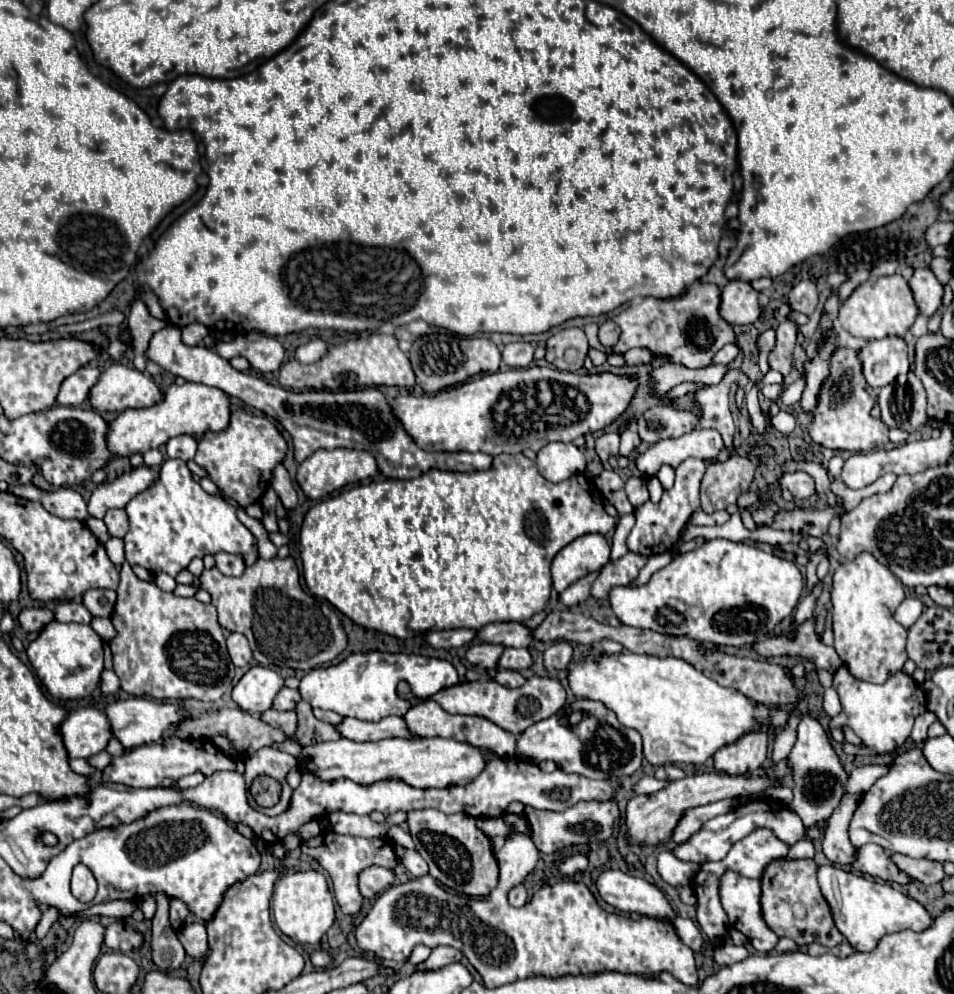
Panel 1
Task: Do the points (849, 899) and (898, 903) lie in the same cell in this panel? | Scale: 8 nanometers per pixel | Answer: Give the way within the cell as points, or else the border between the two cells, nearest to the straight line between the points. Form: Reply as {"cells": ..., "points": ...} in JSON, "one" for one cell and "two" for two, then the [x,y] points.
{"cells":"one","points":[[882,913]]}

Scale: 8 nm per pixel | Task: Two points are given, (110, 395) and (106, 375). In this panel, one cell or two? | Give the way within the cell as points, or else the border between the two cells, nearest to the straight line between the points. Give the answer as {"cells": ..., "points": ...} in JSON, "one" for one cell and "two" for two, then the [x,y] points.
{"cells":"one","points":[[109,385]]}

